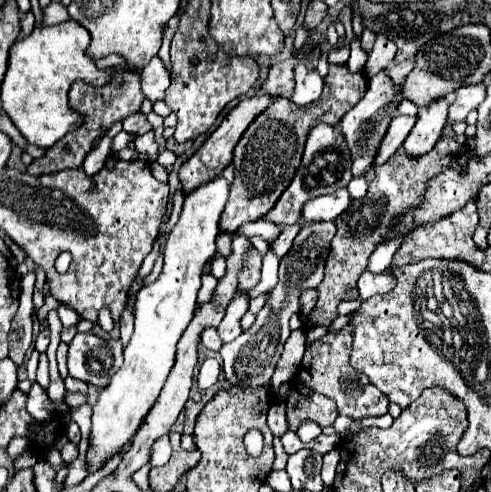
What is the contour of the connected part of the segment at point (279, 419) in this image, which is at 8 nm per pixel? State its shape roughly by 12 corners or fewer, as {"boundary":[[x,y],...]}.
{"boundary":[[274,402],[268,410],[272,434],[286,432],[284,402]]}

